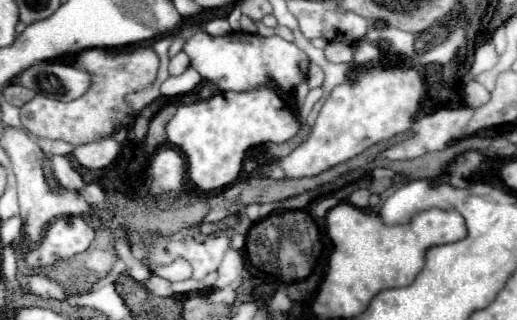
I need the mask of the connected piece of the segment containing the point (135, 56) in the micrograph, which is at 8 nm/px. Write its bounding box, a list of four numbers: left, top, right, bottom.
[20,48,158,146]

